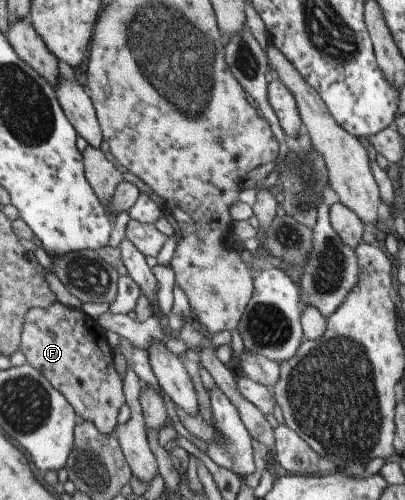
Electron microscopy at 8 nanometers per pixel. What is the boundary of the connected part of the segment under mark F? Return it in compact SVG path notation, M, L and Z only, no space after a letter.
M56 300L47 307L35 307L25 312L18 350L25 355L26 363L37 369L49 381L51 387L65 397L78 419L93 423L97 431L109 435L113 432L117 414L125 404L125 399L122 380L113 368L113 353L105 332L96 320L81 309L67 307Z

